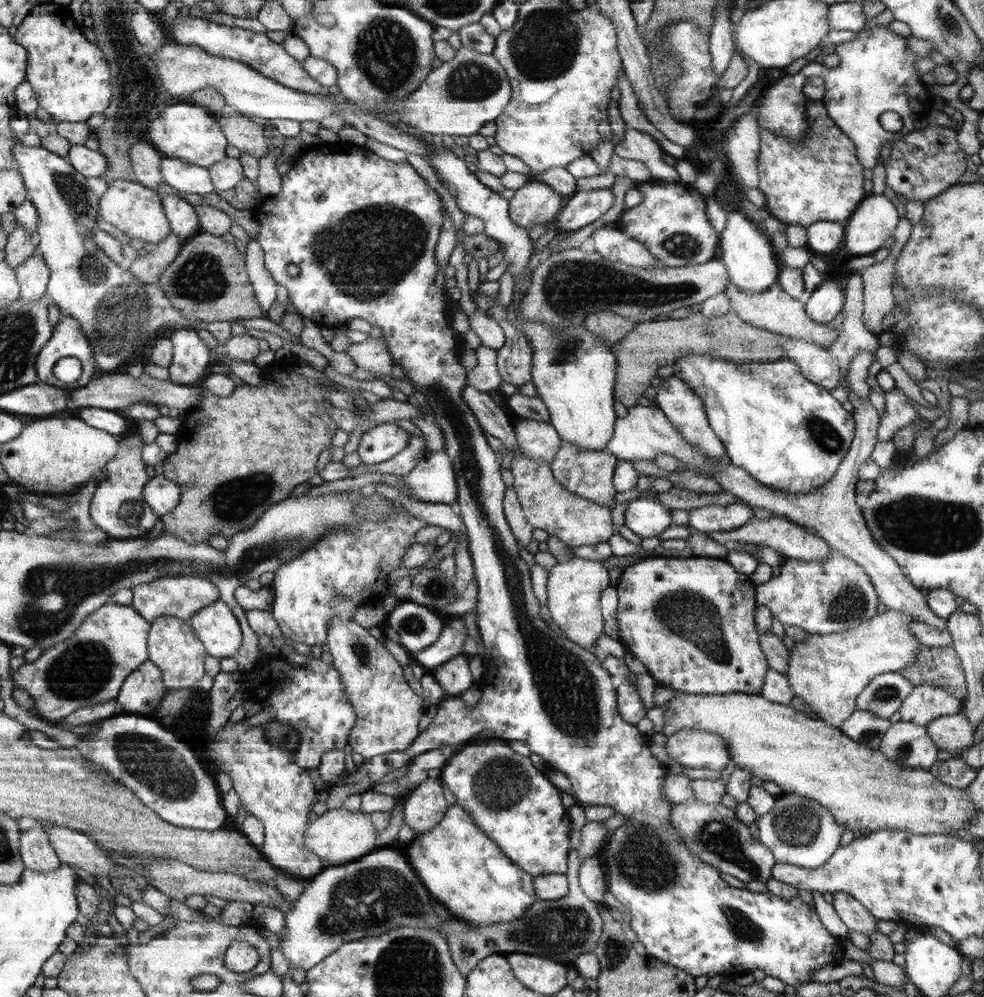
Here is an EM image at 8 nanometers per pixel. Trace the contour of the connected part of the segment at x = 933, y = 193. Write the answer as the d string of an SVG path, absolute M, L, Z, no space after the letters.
M928 125L922 130L906 134L891 143L890 156L885 160L886 184L908 201L925 203L937 198L947 188L958 184L966 172L966 154L956 139L957 130L952 127Z

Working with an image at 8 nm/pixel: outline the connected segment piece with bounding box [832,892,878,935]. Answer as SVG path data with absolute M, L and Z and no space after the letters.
M846 892L833 895L832 905L849 931L854 930L854 932L870 935L872 930L878 929L876 925L878 920L854 896Z

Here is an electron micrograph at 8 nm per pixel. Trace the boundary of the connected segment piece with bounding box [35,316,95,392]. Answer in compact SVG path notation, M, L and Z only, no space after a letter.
M62 316L55 326L51 340L40 350L35 360L36 374L39 382L48 382L52 386L62 388L62 382L54 378L52 369L60 358L78 358L82 363L82 376L67 384L66 389L70 392L74 389L86 386L94 378L94 354L89 338L81 329L81 324L74 317Z

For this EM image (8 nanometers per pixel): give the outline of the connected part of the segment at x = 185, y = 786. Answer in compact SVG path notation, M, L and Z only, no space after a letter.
M124 712L97 721L85 733L78 731L78 735L75 749L109 776L131 787L161 819L180 828L205 831L218 830L228 820L217 782L204 768L205 764L194 756L192 748L182 744L158 722Z

